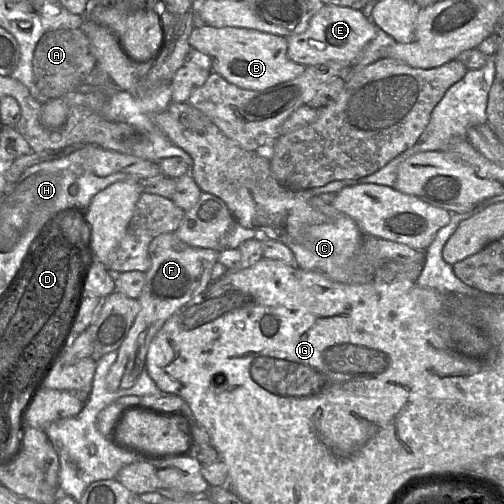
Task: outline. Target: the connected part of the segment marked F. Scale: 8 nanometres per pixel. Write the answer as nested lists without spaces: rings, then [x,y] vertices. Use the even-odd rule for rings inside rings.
[[[174,232],[156,236],[148,247],[150,268],[146,272],[145,284],[138,301],[139,312],[129,330],[129,333],[117,350],[117,359],[111,366],[107,377],[106,387],[110,392],[131,388],[145,368],[146,355],[149,345],[164,323],[180,308],[200,295],[212,282],[211,273],[219,258],[219,251],[207,248],[192,247],[181,241]]]

